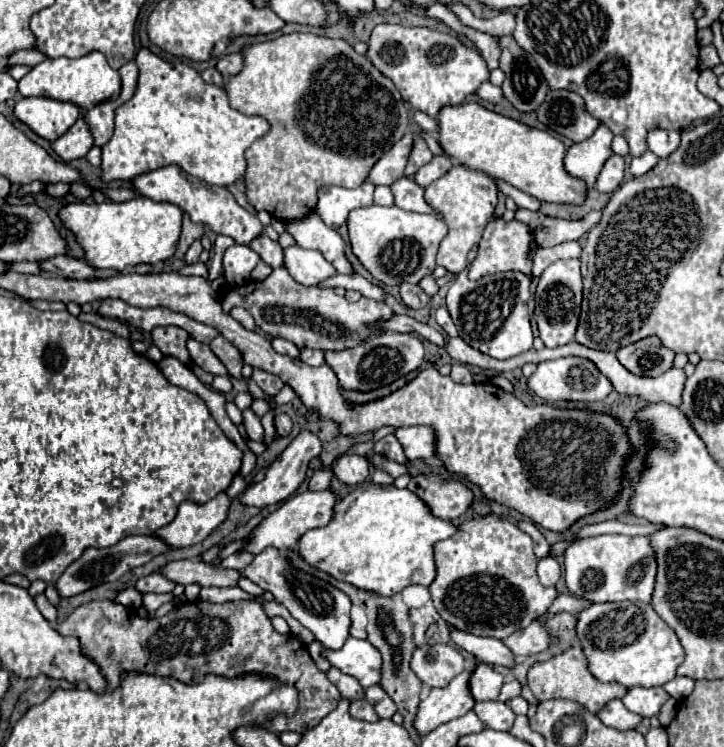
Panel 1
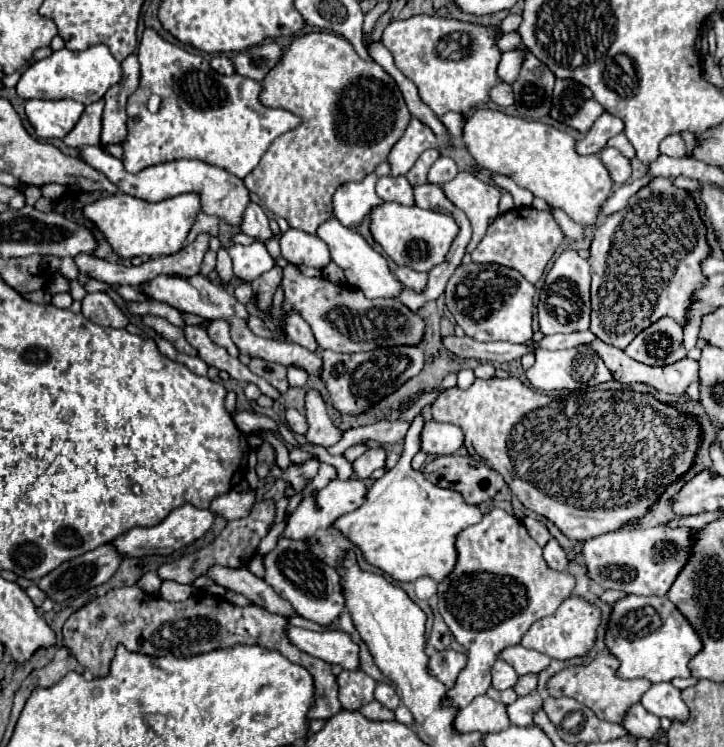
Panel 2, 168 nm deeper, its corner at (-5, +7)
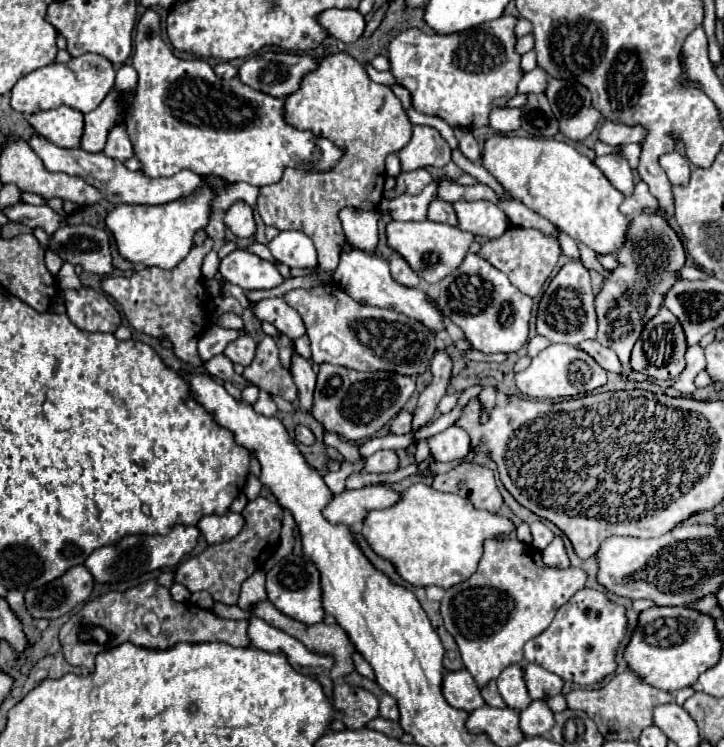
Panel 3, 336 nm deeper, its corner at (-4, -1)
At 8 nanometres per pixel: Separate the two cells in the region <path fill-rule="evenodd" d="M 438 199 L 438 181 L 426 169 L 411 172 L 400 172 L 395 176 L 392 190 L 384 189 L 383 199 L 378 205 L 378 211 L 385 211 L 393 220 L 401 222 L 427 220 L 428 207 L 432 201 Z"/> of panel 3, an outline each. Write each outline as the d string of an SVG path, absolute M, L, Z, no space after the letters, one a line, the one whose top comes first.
M424 168L411 172L401 171L395 176L394 188L392 190L384 189L383 198L394 199L402 194L420 194L424 187L427 187L432 181L432 175Z
M432 181L417 195L402 194L394 199L383 198L378 211L385 211L393 220L401 222L427 220L428 207L438 199L438 181Z

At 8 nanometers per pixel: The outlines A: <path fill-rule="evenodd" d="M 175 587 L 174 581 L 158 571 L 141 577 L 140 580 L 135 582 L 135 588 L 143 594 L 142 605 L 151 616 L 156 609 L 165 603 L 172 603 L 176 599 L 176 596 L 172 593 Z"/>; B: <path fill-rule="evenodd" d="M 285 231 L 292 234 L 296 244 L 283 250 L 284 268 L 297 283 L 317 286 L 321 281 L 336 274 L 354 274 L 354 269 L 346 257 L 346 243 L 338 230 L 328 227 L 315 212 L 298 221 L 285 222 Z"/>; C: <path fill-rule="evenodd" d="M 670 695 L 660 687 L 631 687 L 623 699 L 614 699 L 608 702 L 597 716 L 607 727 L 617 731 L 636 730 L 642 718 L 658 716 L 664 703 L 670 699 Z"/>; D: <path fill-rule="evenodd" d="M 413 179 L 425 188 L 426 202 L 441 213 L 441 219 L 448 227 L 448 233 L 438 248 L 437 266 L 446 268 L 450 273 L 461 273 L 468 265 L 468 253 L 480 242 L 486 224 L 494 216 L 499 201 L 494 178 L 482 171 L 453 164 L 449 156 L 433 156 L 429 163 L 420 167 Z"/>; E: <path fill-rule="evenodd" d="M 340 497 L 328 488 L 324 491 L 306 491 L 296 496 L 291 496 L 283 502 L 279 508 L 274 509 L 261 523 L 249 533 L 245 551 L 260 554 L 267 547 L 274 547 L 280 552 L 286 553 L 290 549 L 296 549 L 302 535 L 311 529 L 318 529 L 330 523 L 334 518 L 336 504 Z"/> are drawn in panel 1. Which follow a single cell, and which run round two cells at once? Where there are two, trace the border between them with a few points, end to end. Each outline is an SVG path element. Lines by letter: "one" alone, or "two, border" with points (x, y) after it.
A: two, border (171, 592), (147, 592), (143, 595)
B: two, border (296, 244), (304, 248), (317, 249), (337, 273)
C: two, border (621, 700), (629, 710), (636, 712), (642, 717)
D: two, border (453, 164), (446, 172), (424, 187)
E: one

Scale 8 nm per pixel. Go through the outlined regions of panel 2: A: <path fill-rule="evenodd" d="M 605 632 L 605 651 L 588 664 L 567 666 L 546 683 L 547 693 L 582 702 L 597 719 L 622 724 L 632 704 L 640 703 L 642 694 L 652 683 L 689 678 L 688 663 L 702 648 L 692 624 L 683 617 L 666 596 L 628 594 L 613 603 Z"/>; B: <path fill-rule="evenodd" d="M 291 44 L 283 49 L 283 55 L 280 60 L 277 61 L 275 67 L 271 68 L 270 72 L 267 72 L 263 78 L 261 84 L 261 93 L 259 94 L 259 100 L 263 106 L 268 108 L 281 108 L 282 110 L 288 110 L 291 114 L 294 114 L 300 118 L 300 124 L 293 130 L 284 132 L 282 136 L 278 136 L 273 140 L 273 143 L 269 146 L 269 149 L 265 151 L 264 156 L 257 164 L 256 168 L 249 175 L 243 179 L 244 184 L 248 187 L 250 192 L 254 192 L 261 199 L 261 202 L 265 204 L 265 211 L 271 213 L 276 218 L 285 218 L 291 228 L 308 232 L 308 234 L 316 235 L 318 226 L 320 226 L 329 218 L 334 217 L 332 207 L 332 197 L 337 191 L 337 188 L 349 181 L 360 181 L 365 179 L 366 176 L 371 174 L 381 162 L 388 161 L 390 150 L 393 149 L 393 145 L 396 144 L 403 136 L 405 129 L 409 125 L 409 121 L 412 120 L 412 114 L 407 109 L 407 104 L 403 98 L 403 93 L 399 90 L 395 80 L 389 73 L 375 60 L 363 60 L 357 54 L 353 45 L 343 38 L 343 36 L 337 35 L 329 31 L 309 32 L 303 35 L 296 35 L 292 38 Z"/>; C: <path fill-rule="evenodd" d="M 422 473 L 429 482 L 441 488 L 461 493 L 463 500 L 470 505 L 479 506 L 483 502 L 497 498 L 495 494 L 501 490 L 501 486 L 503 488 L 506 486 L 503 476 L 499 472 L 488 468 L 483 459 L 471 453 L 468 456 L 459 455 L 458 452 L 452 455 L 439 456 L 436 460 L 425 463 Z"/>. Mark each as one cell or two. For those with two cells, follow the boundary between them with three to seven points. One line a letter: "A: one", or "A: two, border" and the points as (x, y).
A: two, border (605, 650), (619, 662), (615, 671), (618, 676), (624, 678), (643, 677), (651, 683)
B: one
C: one

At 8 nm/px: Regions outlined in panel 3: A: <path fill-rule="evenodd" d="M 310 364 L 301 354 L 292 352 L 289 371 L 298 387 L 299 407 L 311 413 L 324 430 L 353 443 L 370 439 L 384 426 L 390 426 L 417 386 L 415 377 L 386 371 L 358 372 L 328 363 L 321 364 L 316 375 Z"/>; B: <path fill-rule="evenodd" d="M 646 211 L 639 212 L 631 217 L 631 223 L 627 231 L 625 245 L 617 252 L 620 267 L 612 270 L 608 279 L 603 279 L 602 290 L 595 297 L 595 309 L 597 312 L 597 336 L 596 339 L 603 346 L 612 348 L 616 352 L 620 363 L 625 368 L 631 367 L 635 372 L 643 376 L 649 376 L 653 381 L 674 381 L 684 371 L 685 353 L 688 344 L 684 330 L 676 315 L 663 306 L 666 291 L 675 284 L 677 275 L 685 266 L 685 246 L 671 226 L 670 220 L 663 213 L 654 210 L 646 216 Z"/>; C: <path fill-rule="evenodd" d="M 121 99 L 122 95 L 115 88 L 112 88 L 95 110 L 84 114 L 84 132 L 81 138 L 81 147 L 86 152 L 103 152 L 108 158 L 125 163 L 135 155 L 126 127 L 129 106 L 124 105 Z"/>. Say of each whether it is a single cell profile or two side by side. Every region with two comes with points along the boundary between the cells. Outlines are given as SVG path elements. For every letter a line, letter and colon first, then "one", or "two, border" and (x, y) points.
A: two, border (317, 375), (312, 395), (311, 412)
B: two, border (662, 306), (643, 326), (638, 338), (633, 343), (629, 366)
C: two, border (125, 126), (118, 124), (107, 134), (103, 151)

